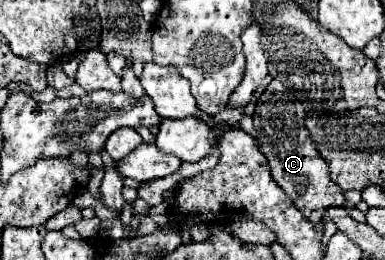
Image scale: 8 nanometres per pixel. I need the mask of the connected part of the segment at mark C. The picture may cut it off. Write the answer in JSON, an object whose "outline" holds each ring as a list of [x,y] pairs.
{"outline":[[[275,78],[261,92],[253,112],[257,146],[269,160],[273,180],[283,186],[287,196],[291,196],[295,206],[307,214],[309,220],[321,220],[327,206],[345,204],[345,192],[329,178],[329,164],[317,152],[317,146],[307,132],[305,118],[307,114],[303,104]]]}

